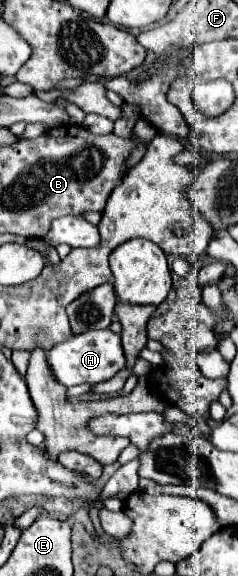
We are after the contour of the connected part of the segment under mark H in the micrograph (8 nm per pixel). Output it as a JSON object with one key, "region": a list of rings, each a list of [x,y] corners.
{"region":[[[111,329],[87,331],[83,335],[73,335],[71,339],[55,345],[47,353],[47,361],[53,369],[53,375],[65,387],[79,385],[79,383],[101,383],[111,379],[117,371],[125,367],[125,355],[121,349],[121,335],[113,333]]]}

